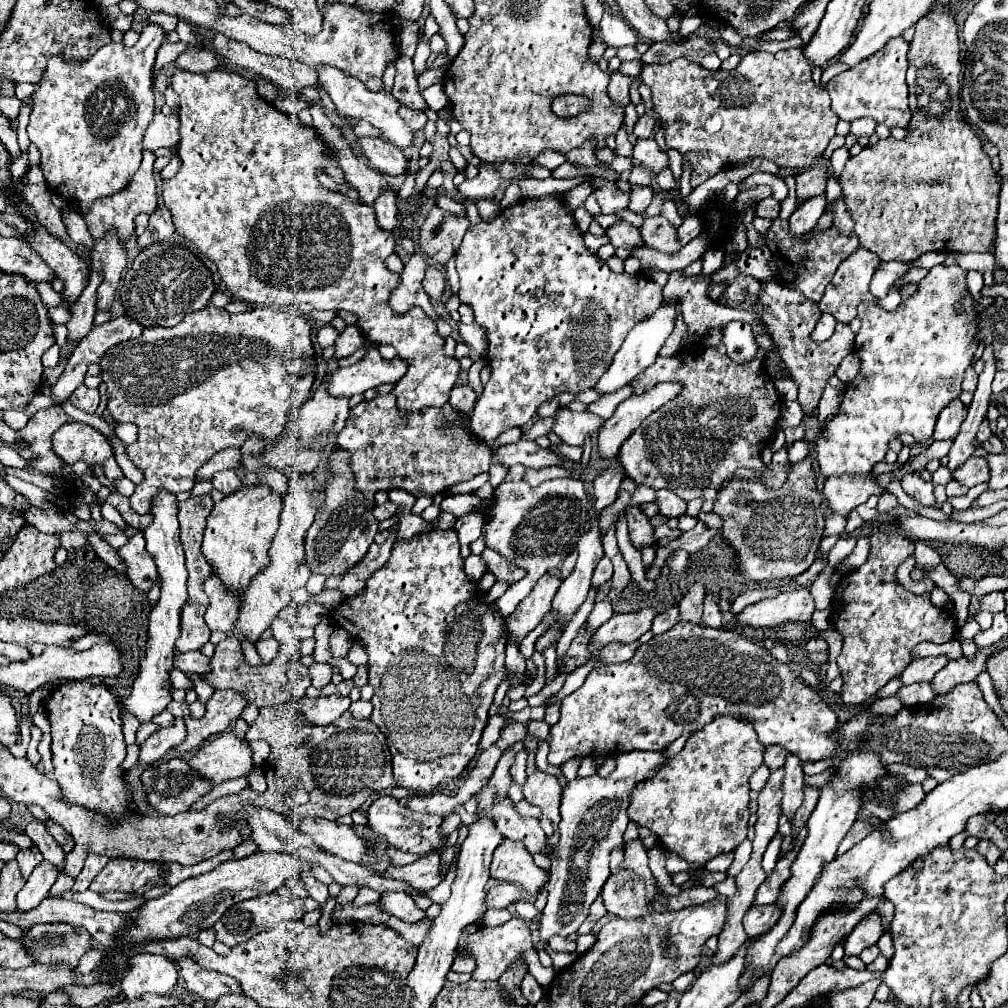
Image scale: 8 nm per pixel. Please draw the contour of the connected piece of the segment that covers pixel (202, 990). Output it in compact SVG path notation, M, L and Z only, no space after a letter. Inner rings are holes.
M184 956L178 960L178 970L180 976L184 978L188 990L192 990L196 996L200 996L202 1000L218 1000L224 994L242 994L240 986L236 980L232 980L232 976L214 972L214 970L206 970L202 968L192 956Z

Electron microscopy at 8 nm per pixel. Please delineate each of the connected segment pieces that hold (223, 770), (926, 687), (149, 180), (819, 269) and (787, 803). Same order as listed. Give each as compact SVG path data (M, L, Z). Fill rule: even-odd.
M224 732L218 738L214 738L210 742L204 742L200 746L200 750L196 752L196 756L192 756L188 762L206 780L212 780L214 784L220 784L222 780L240 778L240 776L244 776L244 774L248 774L252 770L252 750L250 750L250 744L246 740L240 740L234 732Z
M918 682L900 688L896 694L906 706L918 706L918 704L928 704L936 698L936 692L932 690L932 682Z
M144 152L142 164L136 172L136 176L132 178L132 184L128 184L128 188L124 192L118 192L116 196L108 196L108 200L98 200L98 204L92 206L92 212L86 218L88 230L92 234L94 240L102 240L104 234L108 230L114 230L120 238L120 242L126 242L132 234L134 234L134 218L140 212L152 214L156 208L156 182L154 182L154 160L156 156L152 152Z
M780 218L772 220L770 230L766 234L762 234L762 238L766 238L764 244L772 252L772 260L780 272L780 280L788 288L802 292L802 296L806 300L812 300L812 302L818 302L822 298L822 294L824 294L828 282L832 280L838 264L858 250L858 236L856 234L846 236L846 234L840 234L840 230L836 230L834 226L830 226L828 230L792 236L788 220L780 220Z
M790 754L786 758L784 772L786 774L784 774L784 780L782 780L782 792L784 792L784 796L782 796L782 812L786 816L792 816L800 808L800 804L804 800L804 790L802 790L802 786L804 786L804 770L800 766L800 760L796 760L796 756Z

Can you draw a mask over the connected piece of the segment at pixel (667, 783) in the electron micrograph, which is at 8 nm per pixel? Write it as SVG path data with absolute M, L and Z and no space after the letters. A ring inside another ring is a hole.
M716 716L708 726L696 732L682 752L678 752L668 764L650 780L638 784L632 792L628 816L638 826L650 828L664 850L676 852L690 864L706 864L718 854L732 852L746 838L748 828L748 778L762 764L764 746L760 744L750 722L736 716Z

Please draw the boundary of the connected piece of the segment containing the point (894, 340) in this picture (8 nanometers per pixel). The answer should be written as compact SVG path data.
M944 264L934 266L934 268L918 282L916 294L910 296L910 298L906 298L904 302L900 302L900 306L898 306L896 310L892 310L892 312L886 312L884 308L878 308L876 302L862 302L862 304L858 306L858 318L862 320L862 328L860 328L860 332L856 334L856 354L860 356L862 364L860 364L858 376L848 384L848 390L846 390L846 394L844 394L844 400L840 405L838 414L836 414L836 416L832 418L832 422L828 424L828 436L826 436L826 438L820 436L818 442L816 442L816 450L818 450L818 458L816 458L816 460L818 460L818 464L820 464L820 474L822 474L822 476L828 478L828 476L840 476L840 474L848 474L848 472L854 472L854 474L868 474L868 472L872 472L874 464L884 460L886 450L888 450L888 442L890 442L892 438L898 438L898 436L904 434L904 432L912 434L918 444L924 444L924 442L928 442L928 440L932 438L940 410L946 408L946 406L948 406L954 398L958 398L960 392L962 392L960 384L962 384L964 372L966 372L966 368L972 364L972 356L974 356L974 352L976 352L976 348L978 348L978 342L974 340L974 336L976 336L978 330L980 330L980 326L978 326L978 314L980 314L980 312L978 312L978 308L976 308L976 300L970 296L968 286L966 286L966 272L964 272L960 266L956 266L956 264L954 264L954 266L944 266Z

